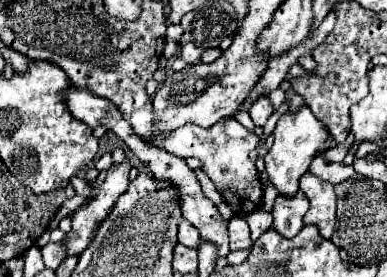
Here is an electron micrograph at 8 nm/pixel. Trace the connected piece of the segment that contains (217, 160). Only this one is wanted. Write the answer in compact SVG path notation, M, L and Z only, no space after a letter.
M219 119L219 123L211 127L199 127L195 123L187 123L179 127L179 131L171 131L171 135L155 135L155 145L171 151L177 157L195 157L203 163L203 171L209 175L209 179L217 185L217 191L223 195L227 205L233 209L235 215L247 217L251 211L259 209L263 203L263 185L259 181L259 173L255 169L255 163L251 161L249 153L259 145L259 137L245 129L239 121L231 119Z

